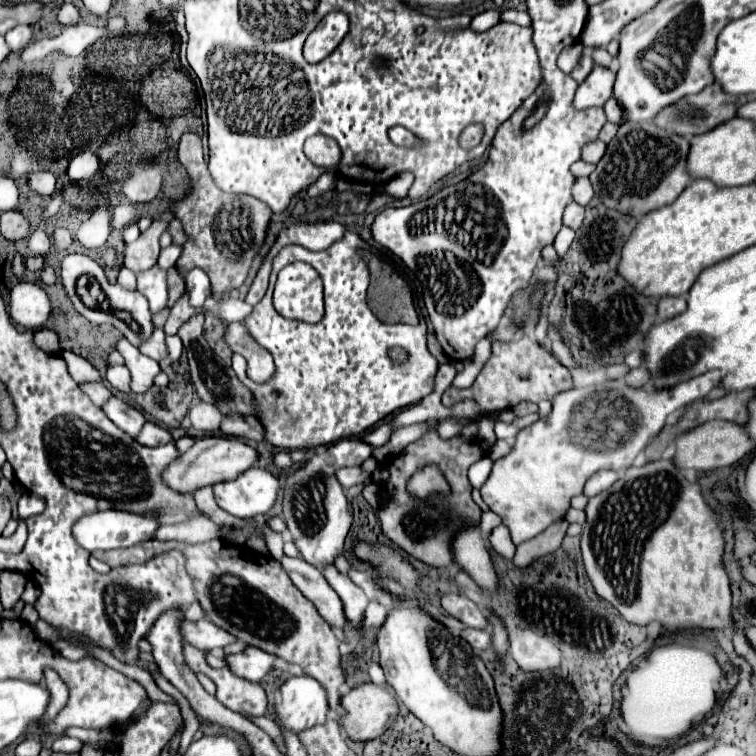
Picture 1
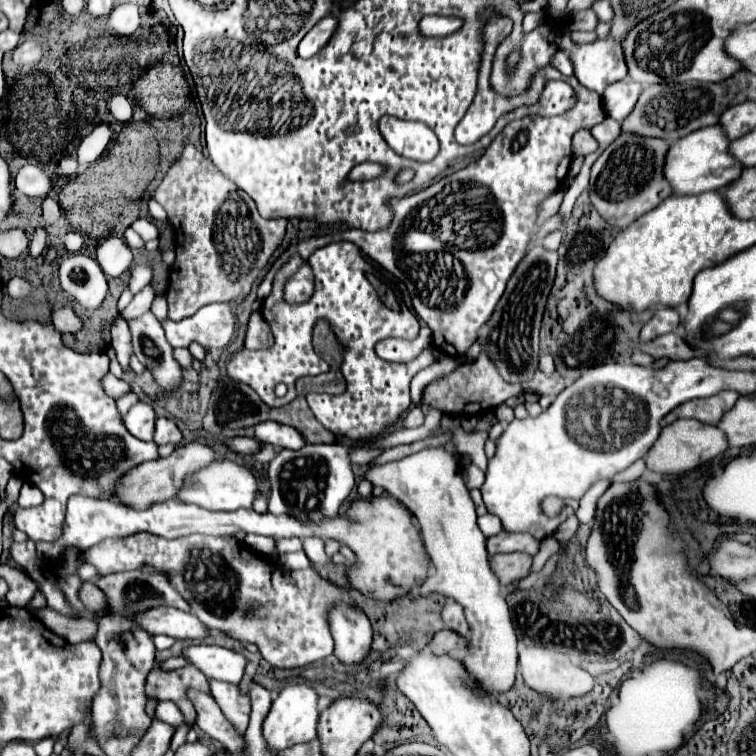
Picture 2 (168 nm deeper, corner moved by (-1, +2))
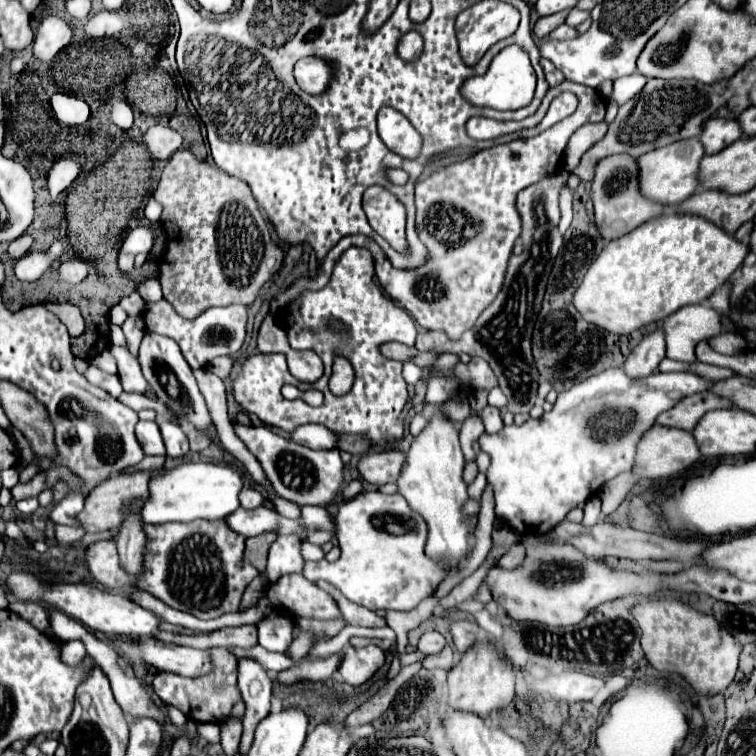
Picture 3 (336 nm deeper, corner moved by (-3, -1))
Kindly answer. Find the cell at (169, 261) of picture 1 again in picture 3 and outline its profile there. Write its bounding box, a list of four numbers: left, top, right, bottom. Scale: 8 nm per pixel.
[123,317,145,357]

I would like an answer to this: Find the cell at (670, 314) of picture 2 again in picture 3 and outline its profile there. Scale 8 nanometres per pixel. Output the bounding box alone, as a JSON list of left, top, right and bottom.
[623,329,665,379]

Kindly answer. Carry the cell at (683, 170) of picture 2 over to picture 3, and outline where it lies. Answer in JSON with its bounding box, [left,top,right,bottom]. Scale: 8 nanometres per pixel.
[637,139,703,205]

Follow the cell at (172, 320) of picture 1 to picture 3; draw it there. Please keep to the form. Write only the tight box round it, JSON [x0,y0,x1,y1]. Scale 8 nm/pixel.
[153,149,283,319]

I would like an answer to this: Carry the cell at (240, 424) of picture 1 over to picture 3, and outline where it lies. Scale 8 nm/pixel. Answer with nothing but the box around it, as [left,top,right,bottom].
[289,425,335,449]

